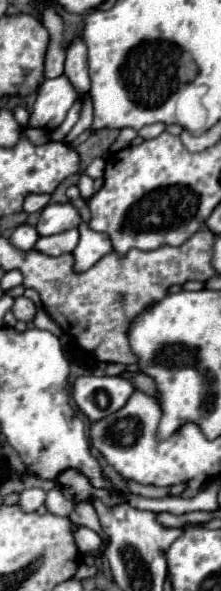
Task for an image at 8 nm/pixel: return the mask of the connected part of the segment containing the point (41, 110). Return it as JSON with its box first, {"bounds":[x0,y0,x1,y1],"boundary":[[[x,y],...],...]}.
{"bounds":[27,76,77,130],"boundary":[[[65,76],[43,80],[27,124],[31,128],[55,130],[65,120],[65,114],[69,112],[75,100],[77,100],[77,92]]]}

